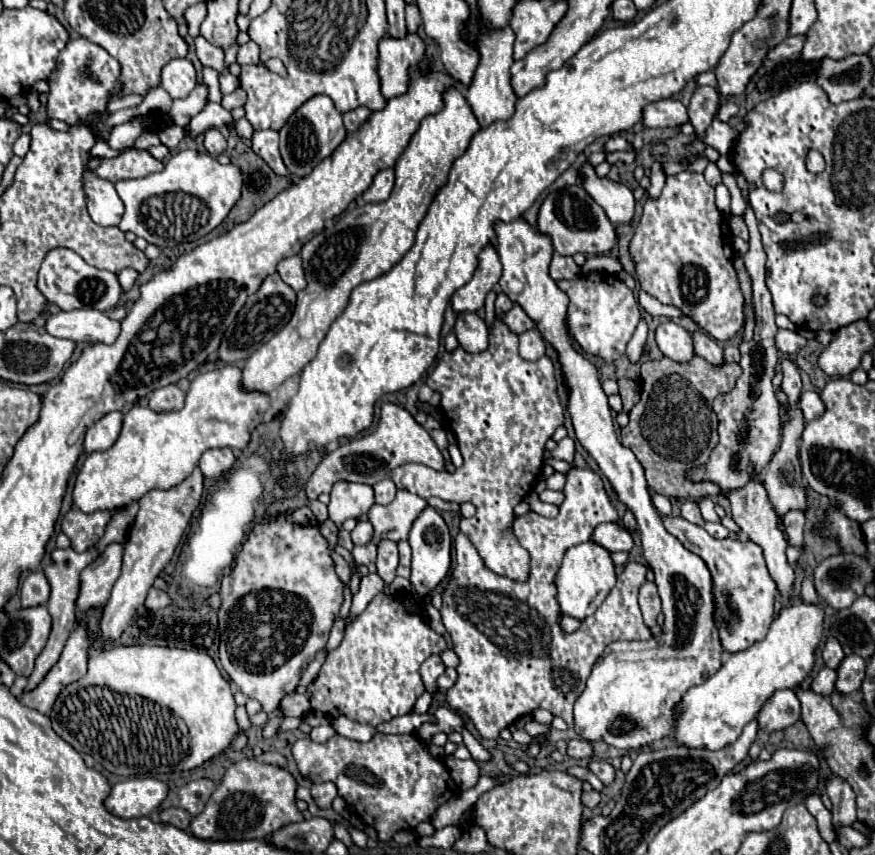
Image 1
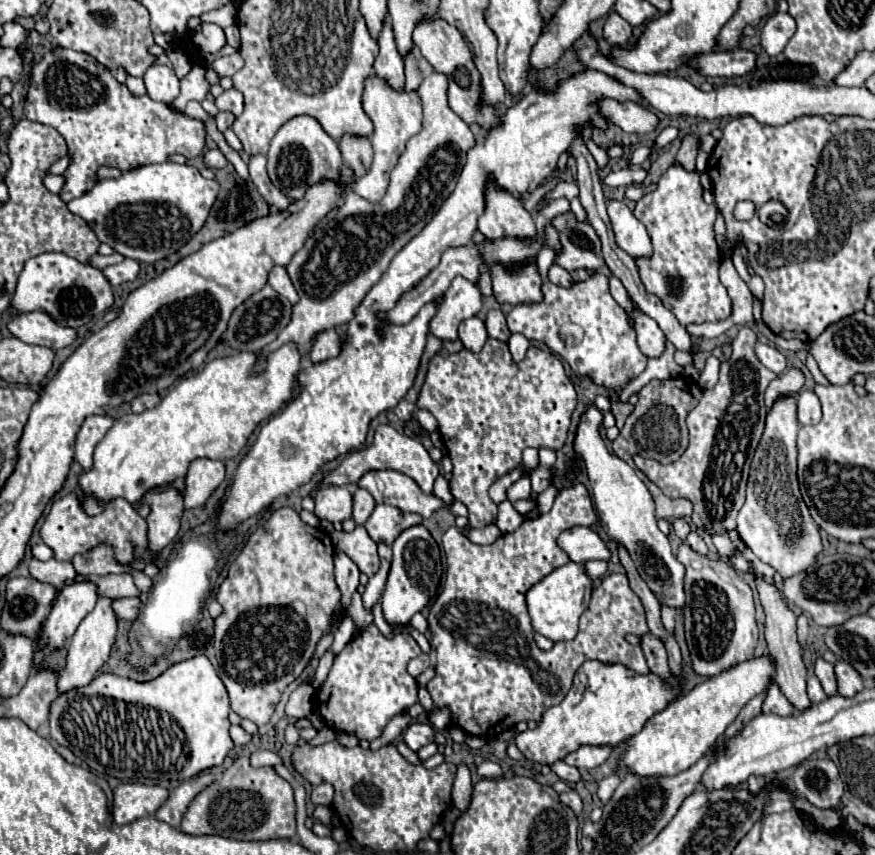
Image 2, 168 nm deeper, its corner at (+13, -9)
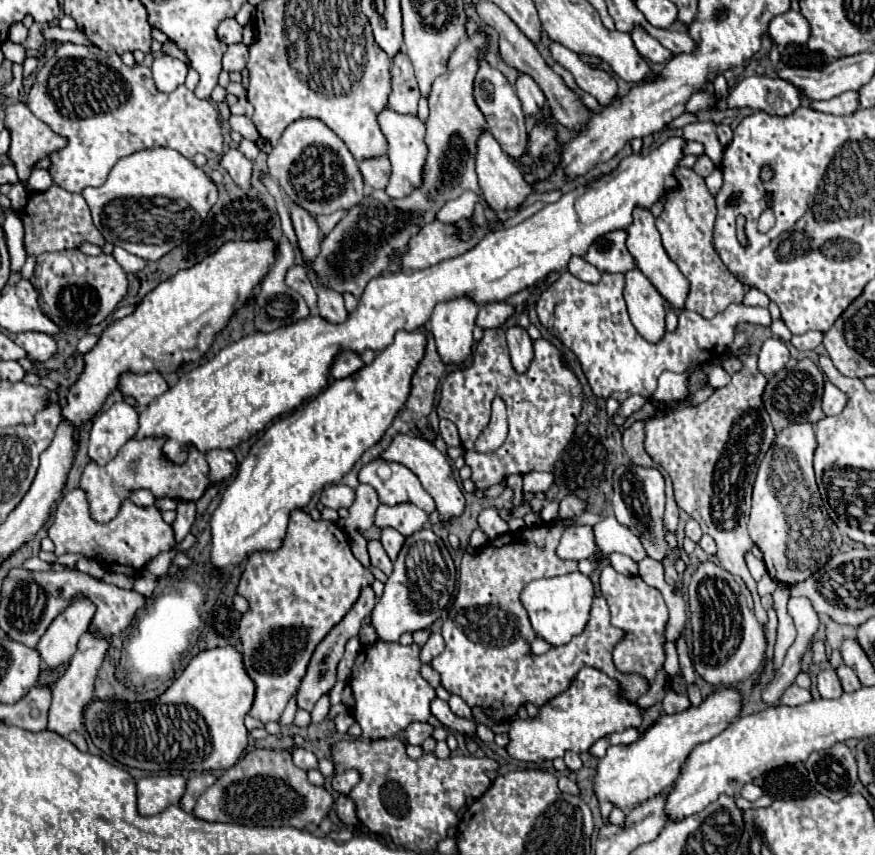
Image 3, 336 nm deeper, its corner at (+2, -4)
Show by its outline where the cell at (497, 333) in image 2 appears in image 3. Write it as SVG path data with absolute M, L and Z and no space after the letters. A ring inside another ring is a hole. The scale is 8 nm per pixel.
M519 327L507 329L507 347L511 355L511 363L517 373L525 373L529 369L529 363L533 359L533 341L527 335L527 331Z

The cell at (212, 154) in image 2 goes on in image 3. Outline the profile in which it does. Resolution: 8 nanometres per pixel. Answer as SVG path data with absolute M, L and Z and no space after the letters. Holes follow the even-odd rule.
M231 149L223 155L221 167L231 175L235 185L243 191L251 189L251 175L253 175L253 163L245 159L237 149Z

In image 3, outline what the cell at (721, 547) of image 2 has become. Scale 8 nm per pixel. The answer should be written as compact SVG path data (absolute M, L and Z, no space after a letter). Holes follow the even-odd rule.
M749 553L749 555L747 555L747 565L749 565L749 571L751 571L753 579L755 579L755 581L759 581L759 579L761 579L761 575L765 573L765 565L763 565L763 561Z

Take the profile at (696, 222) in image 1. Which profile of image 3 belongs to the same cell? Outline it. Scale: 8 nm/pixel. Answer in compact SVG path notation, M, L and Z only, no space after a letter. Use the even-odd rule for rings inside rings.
M689 167L677 169L677 177L681 181L681 187L673 191L665 201L665 209L657 219L657 229L661 233L663 247L669 253L671 261L691 283L685 309L695 311L705 319L709 319L727 309L731 303L741 303L745 287L741 285L741 281L737 281L737 277L733 277L733 273L727 271L727 267L717 257L711 245L717 209L715 209L715 197L709 193L705 179L699 177Z

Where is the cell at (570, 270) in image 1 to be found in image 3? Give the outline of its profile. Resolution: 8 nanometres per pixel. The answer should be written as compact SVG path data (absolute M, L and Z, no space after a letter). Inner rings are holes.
M573 257L569 261L567 269L569 269L569 273L573 273L577 279L581 279L585 283L599 283L599 279L601 279L601 273L593 265L589 265L583 257Z

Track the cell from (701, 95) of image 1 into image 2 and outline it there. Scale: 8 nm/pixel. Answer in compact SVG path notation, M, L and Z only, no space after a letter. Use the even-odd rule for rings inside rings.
M686 134L682 138L682 144L680 144L680 150L678 150L678 164L686 170L694 170L694 164L696 164L696 152L698 152L698 140L694 138L694 134Z

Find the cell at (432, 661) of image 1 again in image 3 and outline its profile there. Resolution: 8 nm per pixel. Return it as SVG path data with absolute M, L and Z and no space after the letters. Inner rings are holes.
M433 631L429 635L429 639L427 639L427 643L421 649L421 661L423 663L431 663L431 659L437 657L437 655L441 655L443 649L445 649L445 641L443 641L441 633L439 631Z

